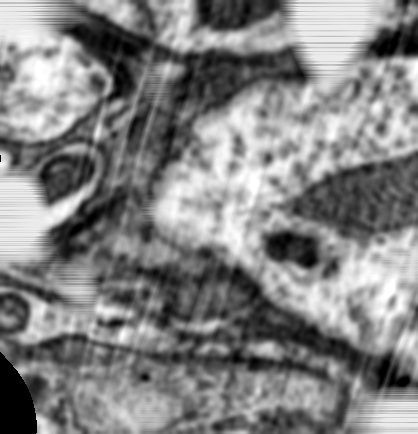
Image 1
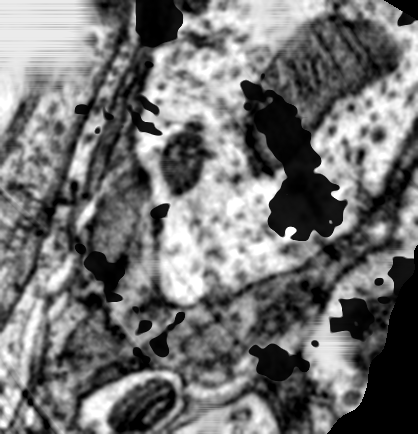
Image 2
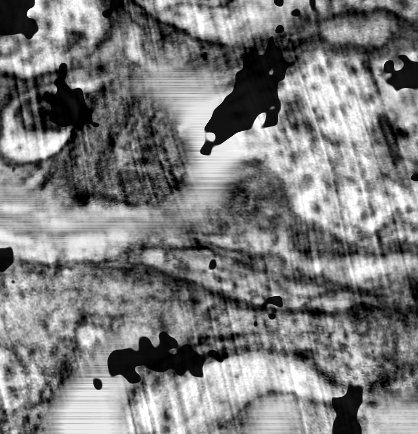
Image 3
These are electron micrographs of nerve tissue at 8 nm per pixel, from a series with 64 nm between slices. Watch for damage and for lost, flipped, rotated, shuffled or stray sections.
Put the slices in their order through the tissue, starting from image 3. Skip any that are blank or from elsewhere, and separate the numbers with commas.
3, 2, 1

